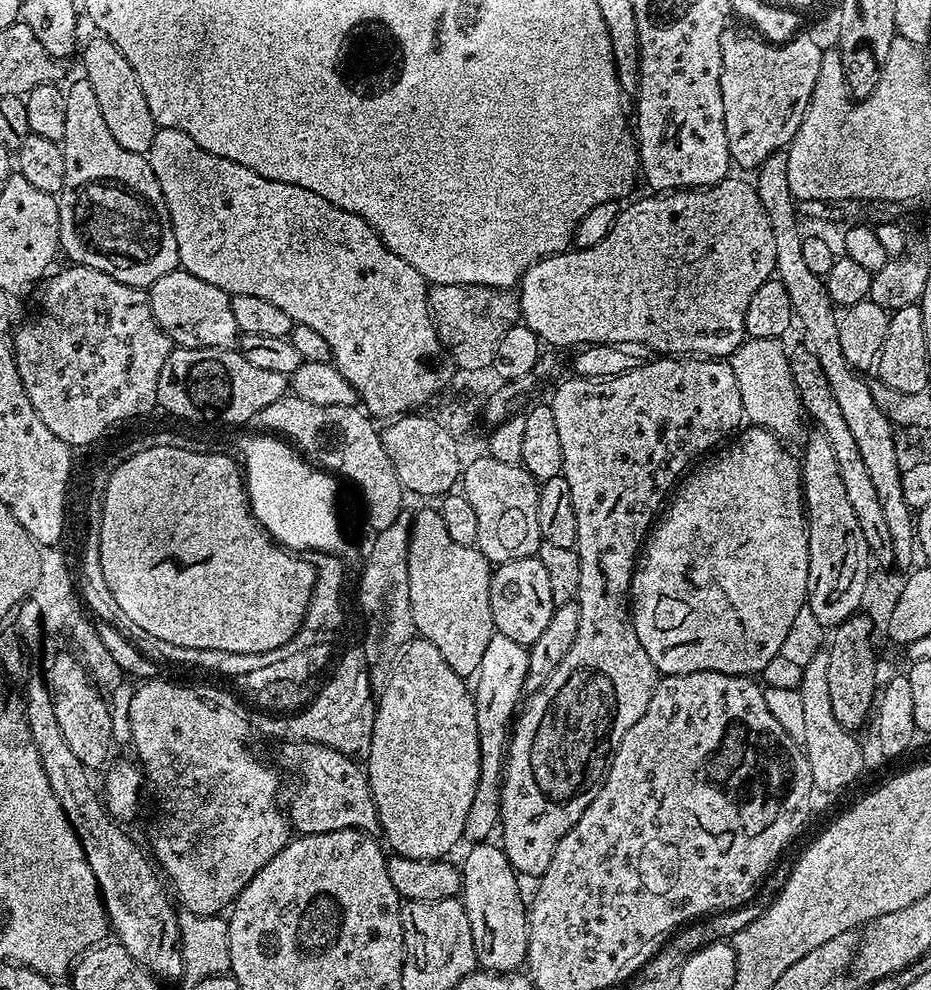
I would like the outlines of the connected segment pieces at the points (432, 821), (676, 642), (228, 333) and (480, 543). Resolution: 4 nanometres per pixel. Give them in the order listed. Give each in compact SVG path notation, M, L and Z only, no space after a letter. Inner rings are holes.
M419 638L412 639L400 651L393 666L392 673L389 676L389 682L379 693L378 703L376 705L376 717L374 718L374 734L370 742L370 750L366 757L366 775L368 785L372 791L372 797L378 810L380 819L379 831L384 832L383 839L388 839L387 847L397 856L406 858L418 858L419 860L439 860L447 857L448 851L464 840L464 827L466 826L466 814L470 814L470 802L474 802L476 787L480 781L480 743L478 742L478 722L474 714L474 702L472 701L473 693L466 685L465 677L459 676L450 666L446 666L446 658L438 654L434 647L434 642L422 640Z
M755 426L746 428L731 442L725 443L723 447L713 451L707 458L701 459L679 481L678 487L671 493L670 499L667 501L668 509L666 509L666 504L663 511L659 513L658 519L653 523L642 545L642 555L637 559L636 568L632 571L630 623L638 634L638 642L642 642L646 654L650 654L650 662L655 666L657 673L665 676L677 676L691 672L721 672L731 676L746 677L760 674L772 658L780 655L782 642L791 622L794 621L794 616L802 611L806 604L808 595L808 522L804 511L804 497L797 457L795 460L784 449L785 441L775 432Z
M177 270L158 278L148 292L152 313L158 326L173 345L181 348L230 348L237 343L238 329L234 322L232 297L194 274Z
M481 454L462 468L462 495L468 499L478 518L478 538L475 547L493 565L514 562L518 558L537 555L541 538L538 530L538 481L520 464L498 462L498 458Z

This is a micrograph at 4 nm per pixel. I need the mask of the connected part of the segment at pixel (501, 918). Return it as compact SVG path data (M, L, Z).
M476 842L459 865L460 887L466 918L470 918L470 938L474 938L474 954L477 965L486 972L512 974L525 967L528 958L528 918L526 904L520 901L520 888L516 885L517 873L504 854L499 843Z

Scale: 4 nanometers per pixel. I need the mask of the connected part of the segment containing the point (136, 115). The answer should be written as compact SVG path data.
M93 35L88 45L83 45L84 72L83 79L90 82L94 95L98 98L98 106L102 110L102 122L106 122L110 135L117 140L118 146L125 150L147 154L150 142L154 142L154 134L158 127L154 114L150 114L150 105L146 103L146 94L142 94L142 82L138 82L138 74L134 74L134 66L126 62L126 54L114 46L105 36Z

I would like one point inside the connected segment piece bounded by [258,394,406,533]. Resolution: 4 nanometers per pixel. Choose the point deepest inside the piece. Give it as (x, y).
(340, 439)

